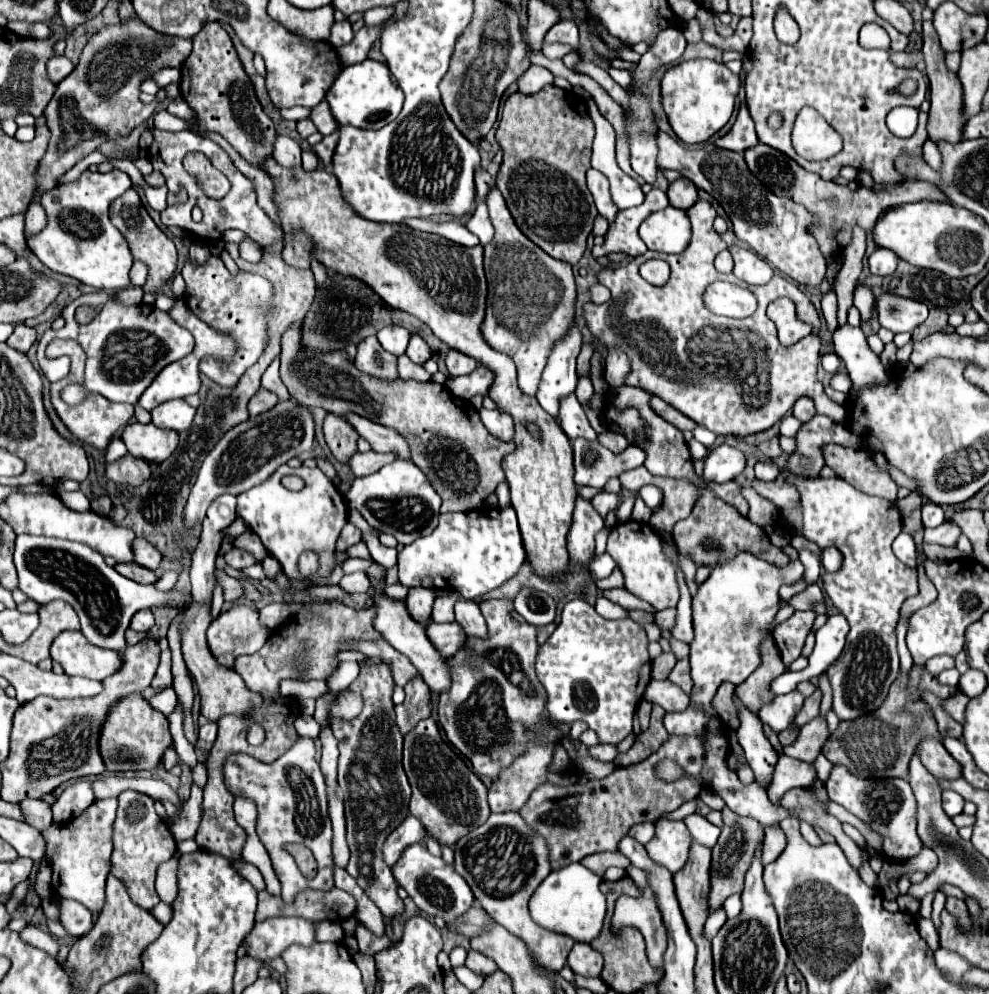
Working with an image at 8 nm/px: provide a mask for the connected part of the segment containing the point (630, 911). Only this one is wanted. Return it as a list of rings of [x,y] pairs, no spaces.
[[[630,867],[628,877],[632,877],[632,881],[642,889],[642,895],[636,899],[624,897],[622,899],[624,907],[616,907],[614,917],[612,917],[612,925],[614,925],[614,929],[626,927],[626,925],[640,929],[646,939],[650,965],[656,969],[664,969],[664,951],[666,951],[668,941],[666,941],[664,921],[662,921],[660,911],[654,901],[654,893],[648,887],[646,873],[642,873],[640,869]]]

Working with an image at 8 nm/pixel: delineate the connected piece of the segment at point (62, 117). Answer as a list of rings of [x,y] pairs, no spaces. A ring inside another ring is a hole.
[[[138,17],[120,21],[118,25],[106,25],[92,33],[80,53],[78,65],[56,85],[56,93],[44,111],[52,139],[36,171],[38,191],[52,189],[68,169],[96,151],[102,143],[128,137],[134,127],[144,123],[158,103],[144,105],[140,101],[142,81],[164,67],[180,67],[190,51],[192,39],[158,33]]]

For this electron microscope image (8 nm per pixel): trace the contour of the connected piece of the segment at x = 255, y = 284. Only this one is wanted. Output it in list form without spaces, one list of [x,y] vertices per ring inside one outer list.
[[[210,257],[204,265],[194,267],[190,261],[186,261],[182,269],[182,277],[186,283],[184,300],[190,310],[202,319],[212,329],[226,333],[234,337],[236,341],[236,353],[232,361],[224,367],[214,367],[214,357],[204,357],[200,361],[200,371],[210,377],[220,387],[234,387],[242,373],[258,361],[262,349],[266,347],[266,313],[270,309],[270,281],[264,277],[252,275],[252,273],[240,273],[238,277],[232,277],[222,259]]]

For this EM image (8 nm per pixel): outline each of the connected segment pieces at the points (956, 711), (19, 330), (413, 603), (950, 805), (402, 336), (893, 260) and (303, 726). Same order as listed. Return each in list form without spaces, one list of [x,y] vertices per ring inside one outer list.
[[[958,691],[956,695],[944,699],[944,701],[942,701],[942,707],[944,707],[944,711],[946,711],[952,719],[956,719],[960,724],[963,724],[966,703],[968,703],[968,697],[966,697],[962,691]]]
[[[20,323],[14,327],[14,333],[8,337],[6,343],[16,351],[26,353],[34,345],[34,341],[36,341],[36,331],[32,327],[26,327],[24,323]]]
[[[410,587],[408,595],[404,599],[408,613],[418,621],[426,623],[432,615],[432,603],[434,603],[434,591],[426,587]]]
[[[946,789],[946,791],[944,791],[944,795],[942,795],[942,801],[944,801],[944,811],[946,811],[946,815],[954,817],[954,815],[962,813],[964,799],[962,799],[962,795],[958,795],[956,791]]]
[[[388,325],[382,331],[378,331],[378,341],[382,343],[382,347],[392,353],[392,355],[402,355],[408,347],[410,341],[410,331],[400,327],[400,325]]]
[[[876,249],[868,261],[870,261],[870,271],[880,277],[892,275],[898,265],[898,257],[888,249]]]
[[[300,715],[294,725],[298,729],[298,735],[310,735],[310,737],[316,739],[318,733],[320,733],[320,725],[316,723],[314,717],[308,717],[308,715]]]

